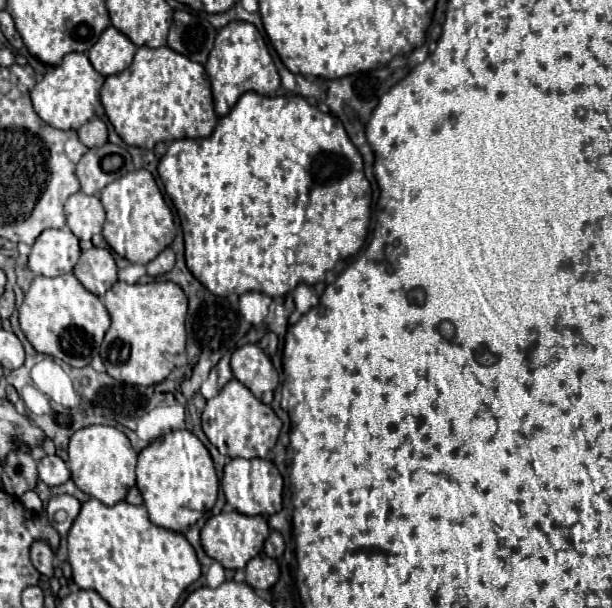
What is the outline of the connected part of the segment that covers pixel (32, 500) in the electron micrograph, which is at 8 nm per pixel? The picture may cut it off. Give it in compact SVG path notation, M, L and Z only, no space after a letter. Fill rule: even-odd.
M27 491L19 501L21 501L23 507L29 509L29 511L41 511L41 509L43 509L43 503L41 503L41 499L37 497L35 491Z

